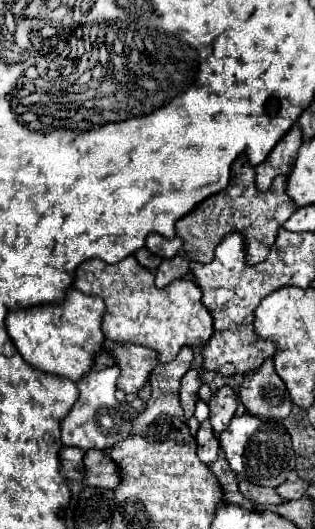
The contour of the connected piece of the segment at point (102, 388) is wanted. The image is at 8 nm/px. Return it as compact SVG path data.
M109 366L105 370L91 370L83 380L77 382L79 398L71 412L61 420L61 440L63 446L75 446L83 450L103 450L111 448L119 440L125 440L131 432L131 418L115 398L115 382L119 378L119 368Z

